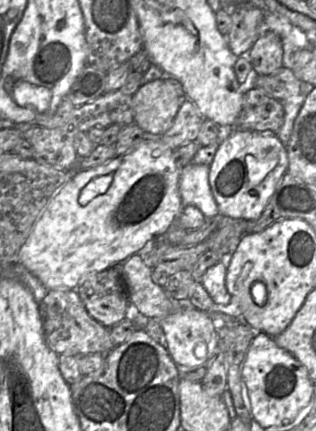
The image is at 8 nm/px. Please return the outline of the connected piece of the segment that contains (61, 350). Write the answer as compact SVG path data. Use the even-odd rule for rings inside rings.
M49 290L40 303L40 313L48 347L59 356L95 353L105 355L114 348L110 339L109 328L104 327L90 316L76 290Z

